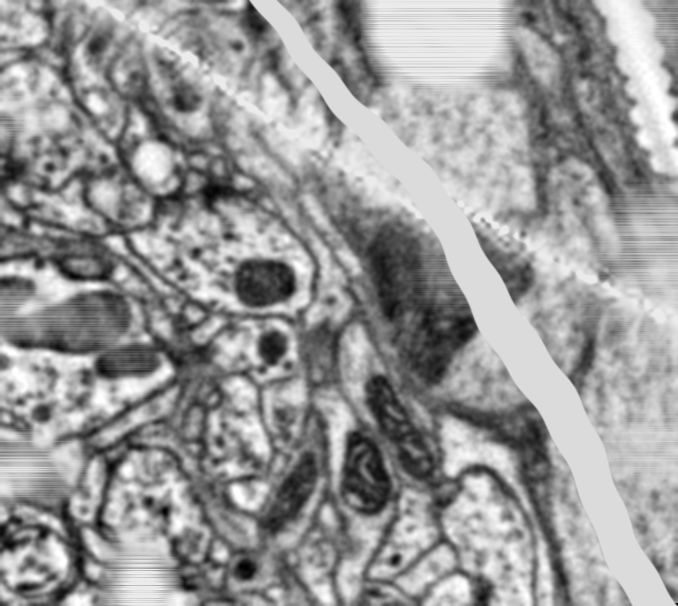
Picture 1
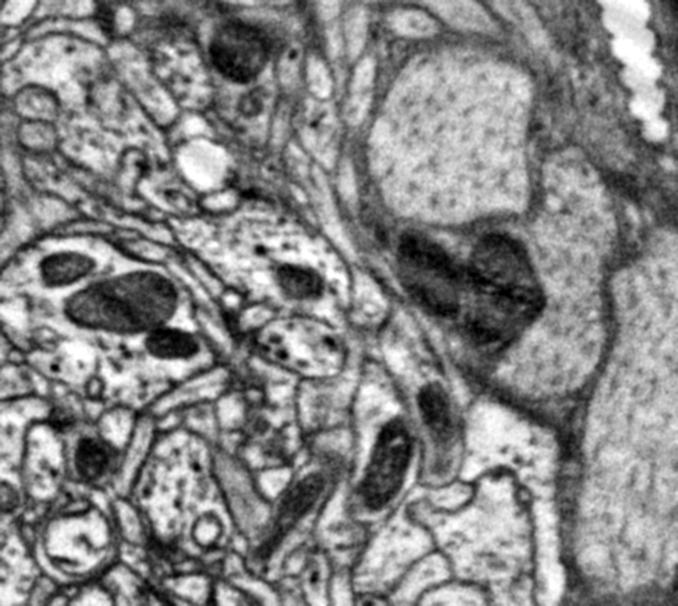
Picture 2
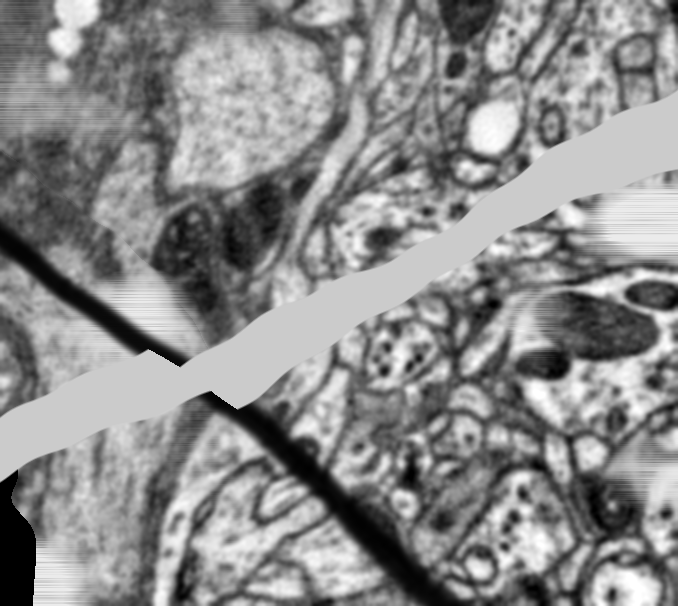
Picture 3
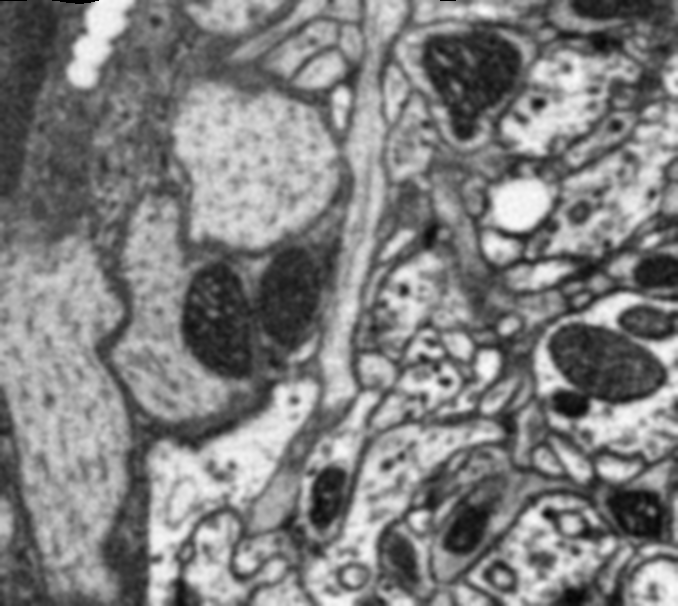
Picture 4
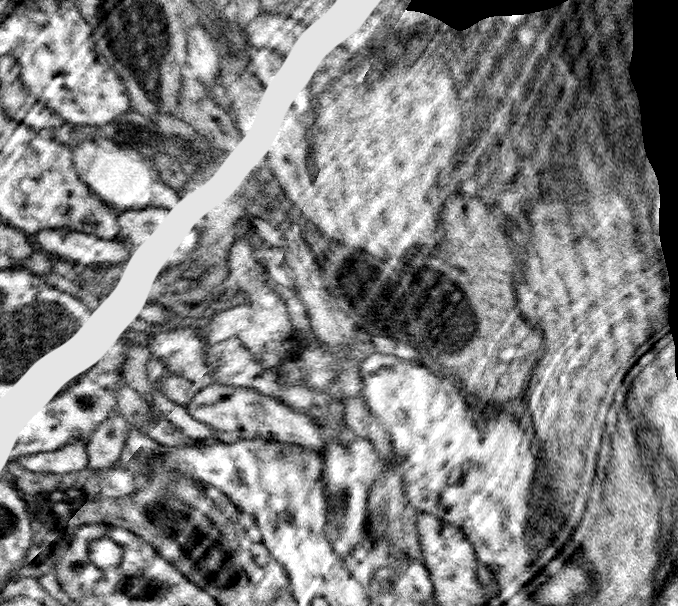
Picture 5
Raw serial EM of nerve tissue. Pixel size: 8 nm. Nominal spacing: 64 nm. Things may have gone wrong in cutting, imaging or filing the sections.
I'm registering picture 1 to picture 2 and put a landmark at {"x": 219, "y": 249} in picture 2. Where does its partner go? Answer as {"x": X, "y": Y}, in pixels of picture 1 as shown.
{"x": 178, "y": 257}

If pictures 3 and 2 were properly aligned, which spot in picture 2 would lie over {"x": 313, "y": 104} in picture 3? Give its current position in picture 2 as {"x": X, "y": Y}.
{"x": 393, "y": 128}

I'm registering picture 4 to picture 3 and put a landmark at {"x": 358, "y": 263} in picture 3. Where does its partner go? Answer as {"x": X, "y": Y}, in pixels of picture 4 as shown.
{"x": 406, "y": 342}

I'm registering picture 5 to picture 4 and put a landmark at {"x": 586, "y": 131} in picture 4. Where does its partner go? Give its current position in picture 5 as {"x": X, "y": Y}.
{"x": 46, "y": 94}

